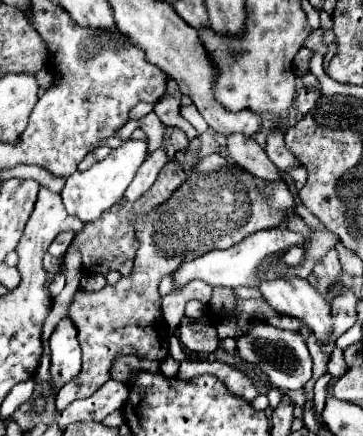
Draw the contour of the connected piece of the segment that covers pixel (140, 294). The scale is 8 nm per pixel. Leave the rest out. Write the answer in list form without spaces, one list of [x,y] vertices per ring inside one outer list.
[[[220,153],[202,157],[194,165],[194,173],[188,175],[166,203],[154,207],[150,213],[134,217],[134,231],[140,247],[132,273],[100,291],[76,291],[68,307],[68,317],[78,329],[82,373],[58,391],[56,409],[62,411],[76,399],[92,397],[94,391],[112,379],[110,369],[120,353],[164,361],[168,357],[170,333],[160,313],[160,279],[210,249],[228,249],[256,231],[282,225],[290,211],[296,211],[296,201],[284,179],[280,179],[276,187],[276,183],[254,177]]]

